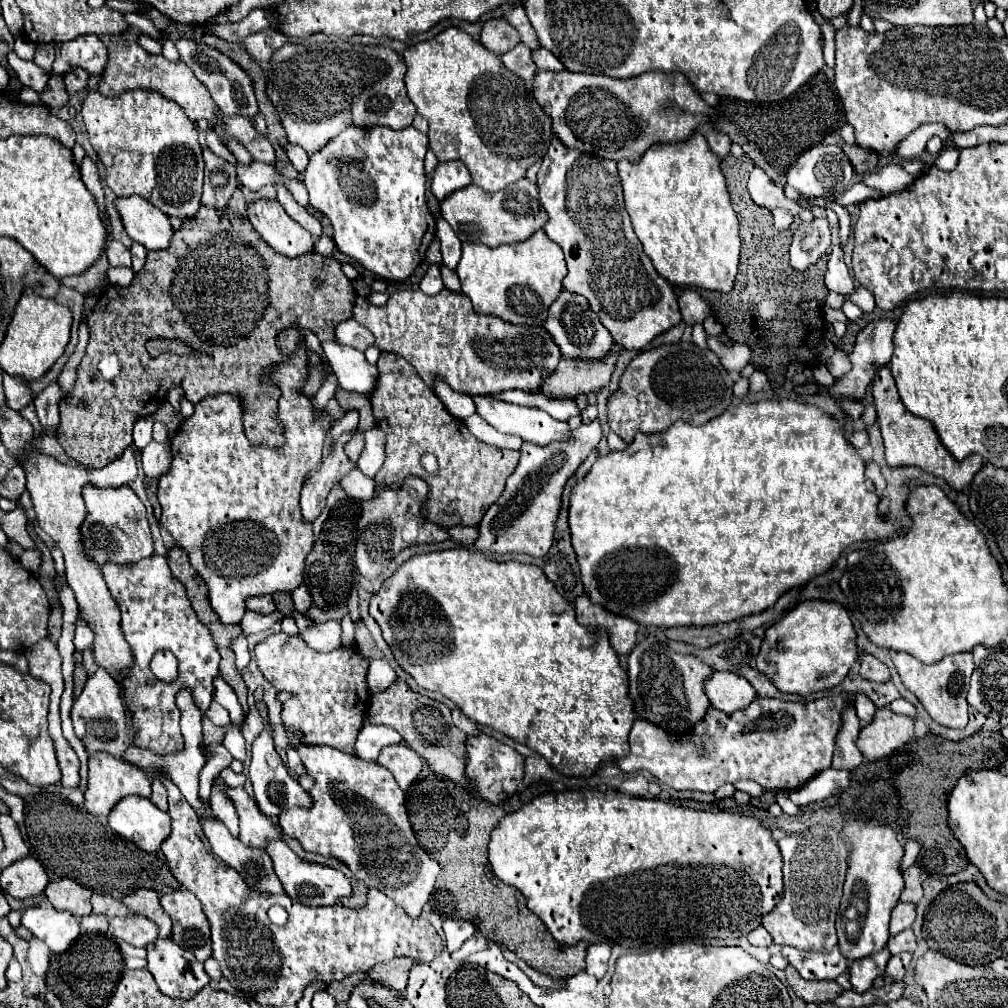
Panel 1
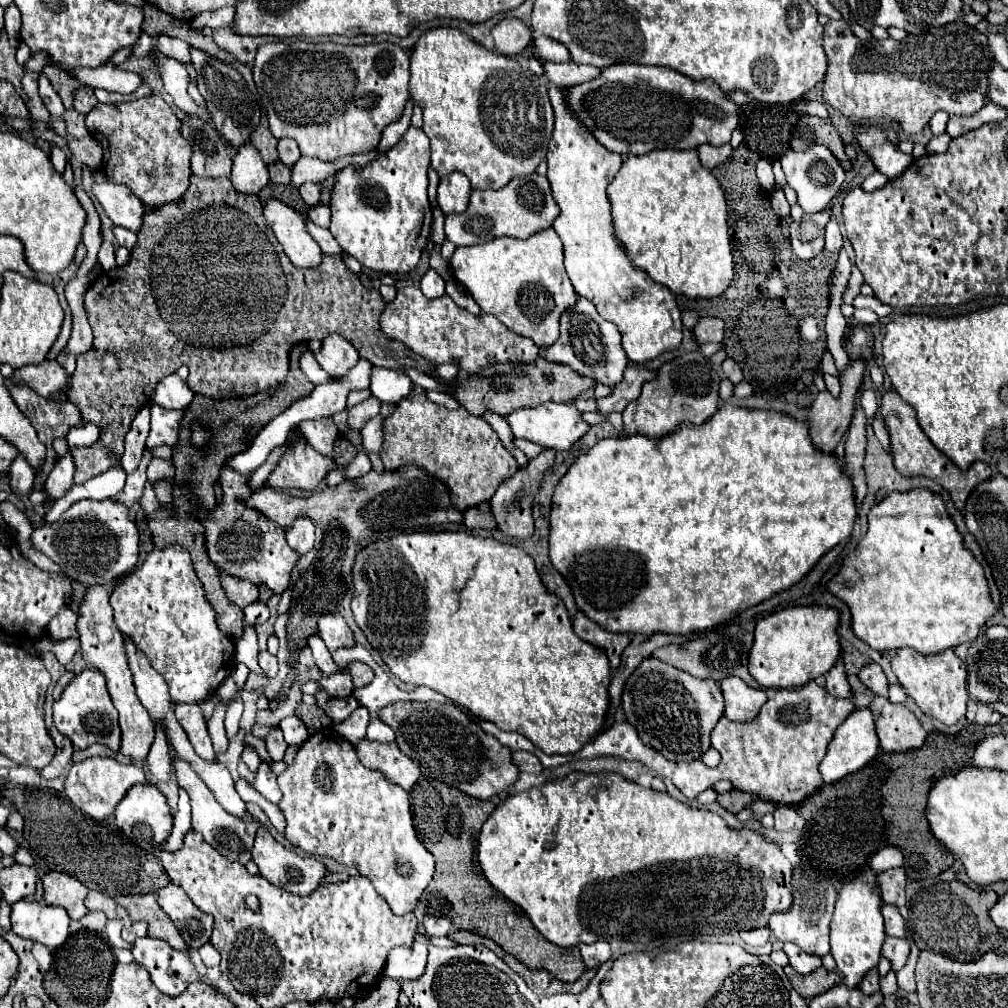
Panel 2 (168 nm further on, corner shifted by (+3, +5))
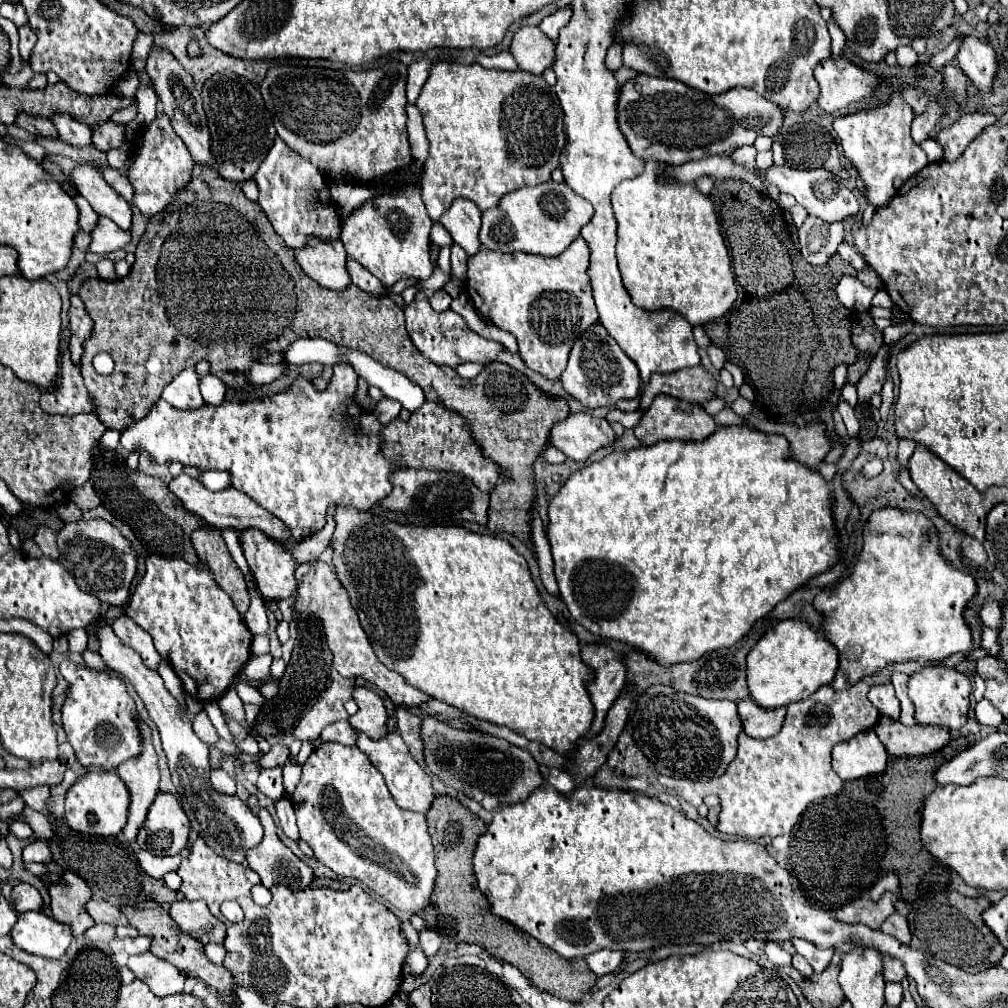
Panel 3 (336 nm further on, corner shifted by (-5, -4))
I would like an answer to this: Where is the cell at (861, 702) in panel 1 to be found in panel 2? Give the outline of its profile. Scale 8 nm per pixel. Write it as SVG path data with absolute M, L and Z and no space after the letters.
M860 709L854 711L836 731L832 741L828 743L828 751L826 757L820 763L820 775L824 779L824 783L834 783L844 779L846 775L856 773L858 769L862 769L870 759L874 759L878 753L878 735L876 735L876 727L874 727L874 719L870 709Z

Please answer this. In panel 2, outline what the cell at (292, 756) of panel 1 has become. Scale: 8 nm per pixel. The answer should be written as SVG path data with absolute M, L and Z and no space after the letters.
M278 727L270 729L270 733L264 737L264 741L266 741L266 749L268 749L270 759L272 759L272 761L282 761L284 751L286 751L286 747L288 747L288 743L286 743L284 737L282 737L282 731L280 731Z

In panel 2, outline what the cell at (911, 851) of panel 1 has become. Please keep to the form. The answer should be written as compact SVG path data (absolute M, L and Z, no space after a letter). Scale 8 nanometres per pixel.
M882 847L870 861L870 869L874 873L882 873L886 869L892 869L892 867L902 867L902 851L898 847Z

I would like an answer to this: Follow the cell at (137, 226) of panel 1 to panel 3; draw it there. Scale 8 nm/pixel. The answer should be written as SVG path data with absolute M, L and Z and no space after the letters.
M90 164L74 168L72 184L90 202L94 212L114 220L124 230L132 228L132 206L104 182L96 168Z

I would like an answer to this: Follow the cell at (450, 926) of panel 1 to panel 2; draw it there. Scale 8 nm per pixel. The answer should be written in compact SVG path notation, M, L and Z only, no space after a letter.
M426 917L422 925L424 925L428 937L446 937L454 929L454 925L444 917Z

